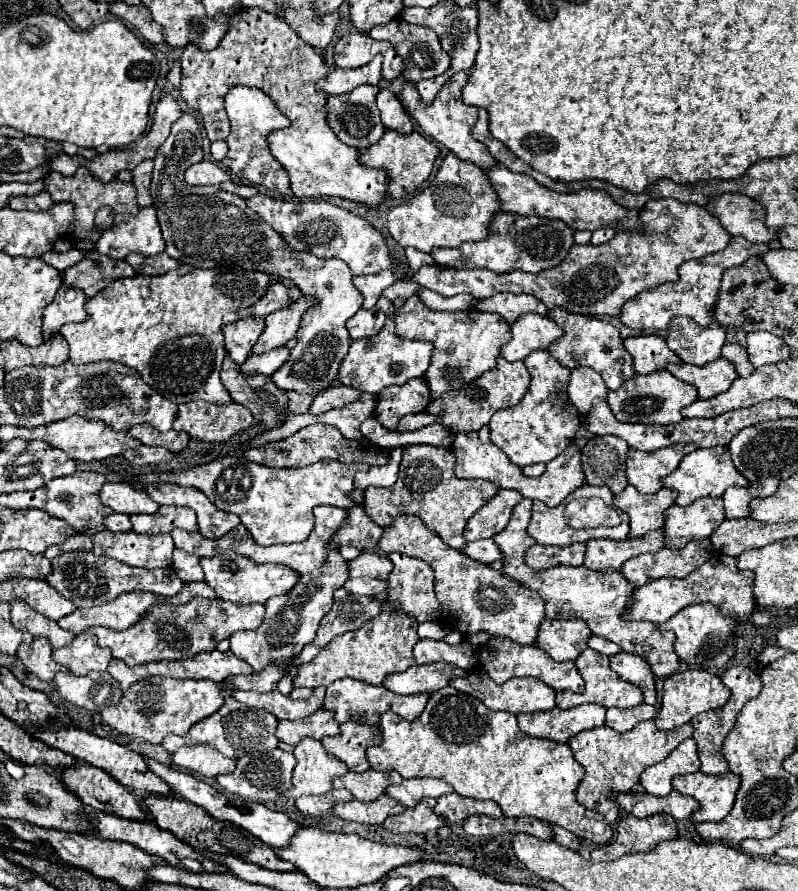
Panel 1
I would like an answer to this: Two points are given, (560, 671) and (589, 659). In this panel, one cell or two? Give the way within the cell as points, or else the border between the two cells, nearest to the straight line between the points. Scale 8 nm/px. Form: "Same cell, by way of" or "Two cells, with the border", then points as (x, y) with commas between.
Two cells, with the border (556, 691), (571, 690), (575, 693), (583, 691), (585, 684), (580, 671), (576, 668), (575, 661)

